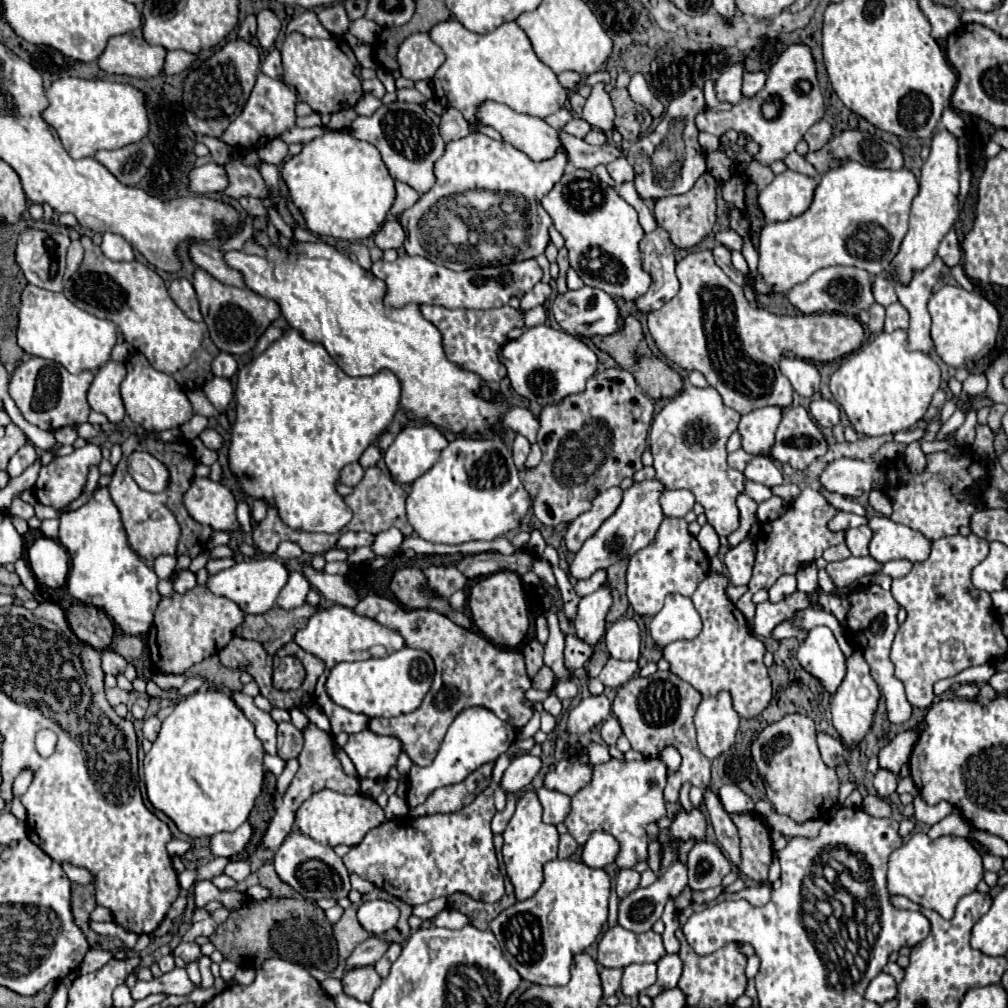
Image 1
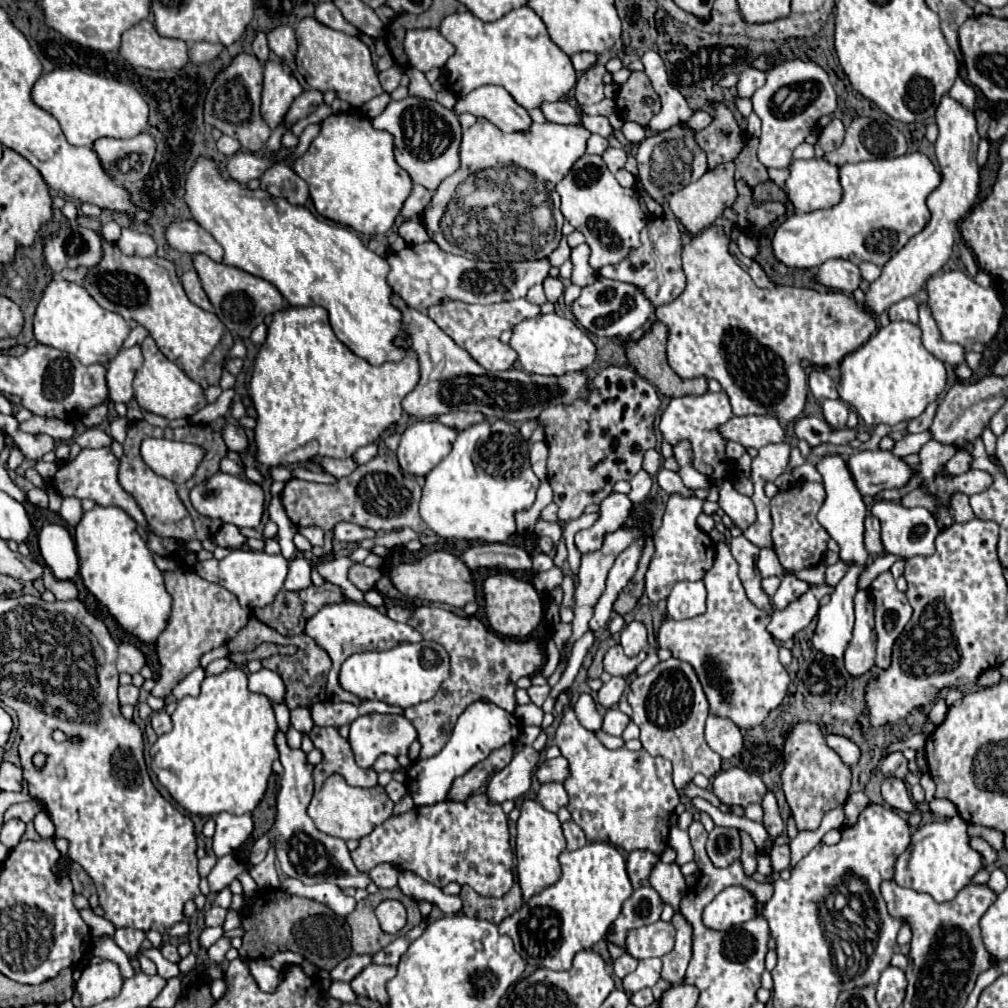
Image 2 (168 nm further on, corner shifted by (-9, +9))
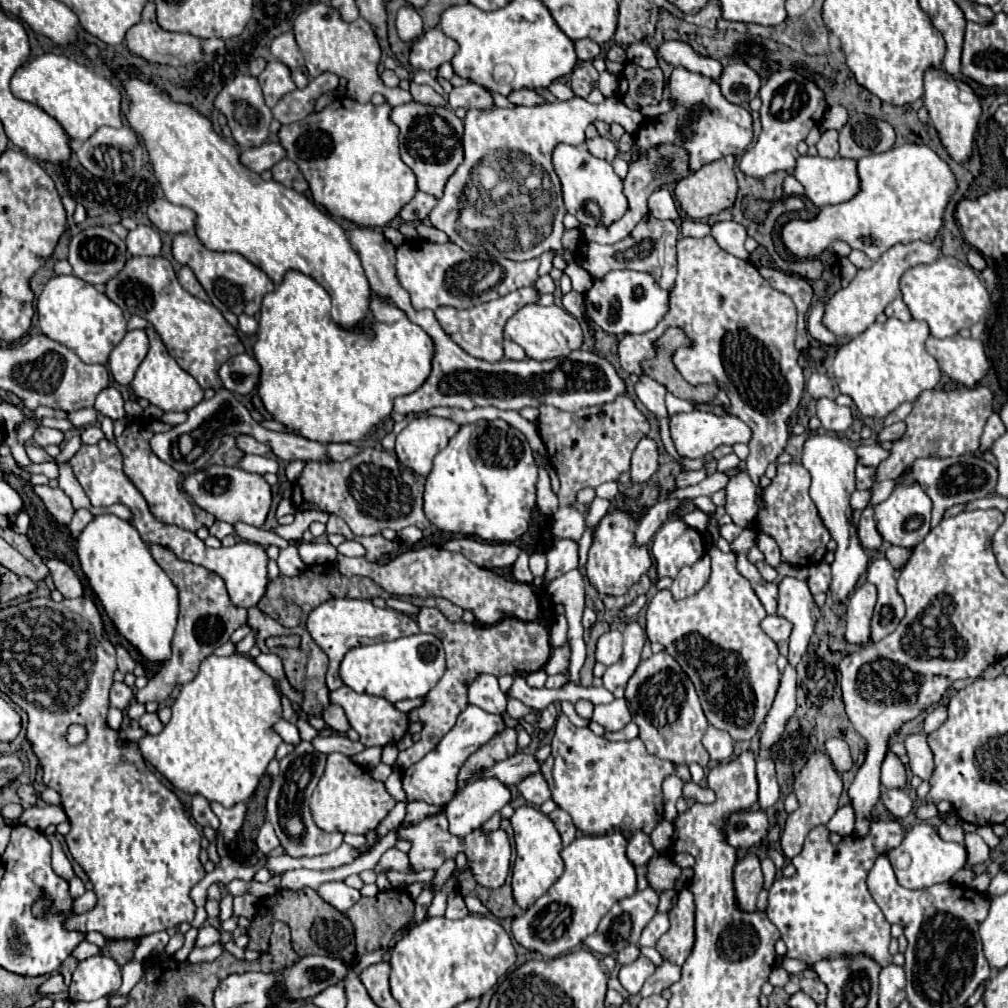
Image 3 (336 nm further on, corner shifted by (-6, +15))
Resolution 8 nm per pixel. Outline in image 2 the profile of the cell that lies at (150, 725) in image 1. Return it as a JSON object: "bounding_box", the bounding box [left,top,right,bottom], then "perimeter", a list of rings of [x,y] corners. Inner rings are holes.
{"bounding_box":[151,711,171,735],"perimeter":[[[157,711],[151,715],[151,727],[157,735],[163,735],[167,731],[171,731],[171,717],[165,713],[165,711]]]}

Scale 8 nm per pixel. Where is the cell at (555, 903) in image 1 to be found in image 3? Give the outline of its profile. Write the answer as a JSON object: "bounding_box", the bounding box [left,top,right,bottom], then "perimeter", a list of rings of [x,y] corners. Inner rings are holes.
{"bounding_box":[512,831,636,959],"perimeter":[[[616,831],[612,835],[580,835],[564,847],[560,851],[564,859],[562,877],[534,905],[512,919],[514,939],[524,949],[554,959],[592,935],[616,901],[636,893],[636,871],[626,857],[626,843],[626,837]]]}

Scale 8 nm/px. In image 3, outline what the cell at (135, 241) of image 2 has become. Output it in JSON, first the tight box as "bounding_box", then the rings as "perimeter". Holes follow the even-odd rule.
{"bounding_box":[126,225,160,255],"perimeter":[[[138,225],[134,231],[128,231],[126,249],[130,255],[160,255],[160,235],[154,227]]]}

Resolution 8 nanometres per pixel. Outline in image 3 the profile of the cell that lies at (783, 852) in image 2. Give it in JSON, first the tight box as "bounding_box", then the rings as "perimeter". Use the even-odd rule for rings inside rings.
{"bounding_box":[780,751,842,859],"perimeter":[[[812,751],[810,757],[806,759],[806,765],[794,775],[794,795],[798,799],[798,809],[788,815],[786,819],[786,827],[780,835],[780,845],[782,845],[782,853],[784,857],[792,859],[802,851],[802,843],[806,839],[806,835],[816,827],[816,825],[824,825],[828,823],[828,819],[836,813],[838,809],[838,799],[842,795],[842,777],[836,771],[836,767],[832,765],[830,757],[822,751]]]}

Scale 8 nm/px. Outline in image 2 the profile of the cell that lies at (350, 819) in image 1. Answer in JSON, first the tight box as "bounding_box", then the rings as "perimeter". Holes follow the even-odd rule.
{"bounding_box":[309,773,393,839],"perimeter":[[[333,773],[325,779],[323,787],[313,795],[309,803],[309,817],[313,819],[315,827],[327,835],[339,839],[363,839],[369,835],[377,825],[393,815],[393,801],[389,799],[385,787],[377,785],[371,789],[351,787],[341,775]]]}

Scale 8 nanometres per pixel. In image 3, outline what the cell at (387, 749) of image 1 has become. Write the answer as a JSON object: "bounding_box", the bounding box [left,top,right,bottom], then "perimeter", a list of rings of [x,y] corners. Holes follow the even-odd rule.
{"bounding_box":[330,687,408,747],"perimeter":[[[342,687],[336,691],[330,691],[330,701],[342,705],[342,709],[346,711],[346,717],[352,725],[352,729],[360,735],[360,743],[364,747],[374,747],[374,745],[396,745],[406,733],[408,733],[408,717],[406,713],[398,711],[392,707],[390,701],[386,701],[384,697],[374,697],[374,695],[366,695],[366,693],[356,693],[350,687]]]}

